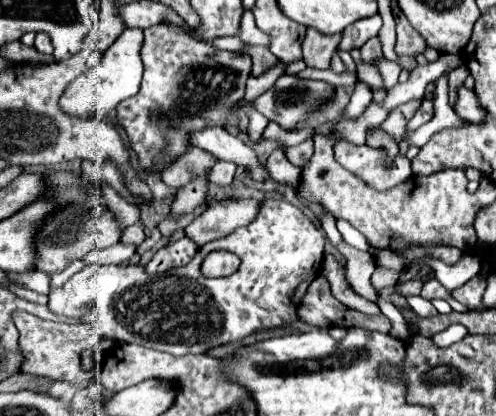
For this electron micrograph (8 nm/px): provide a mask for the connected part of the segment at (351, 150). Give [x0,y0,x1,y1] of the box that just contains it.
[334,141,412,189]

